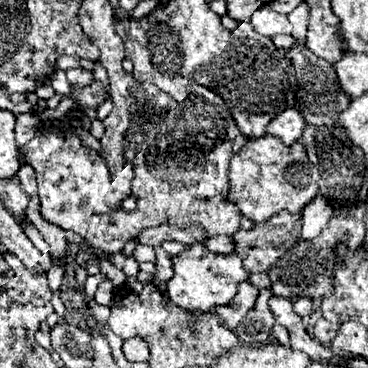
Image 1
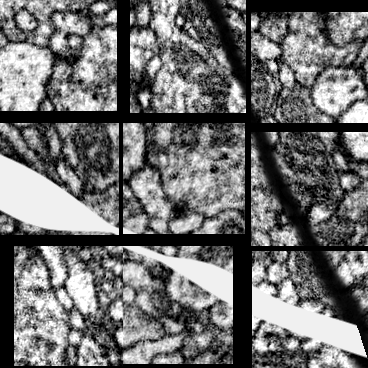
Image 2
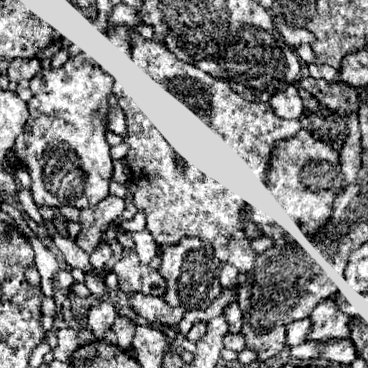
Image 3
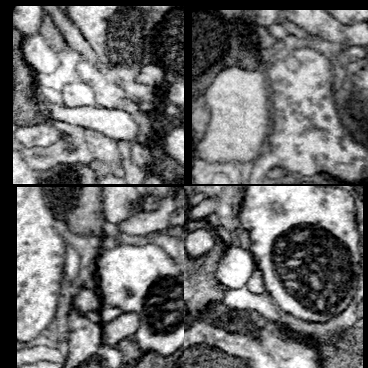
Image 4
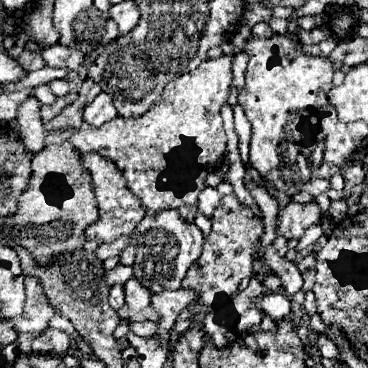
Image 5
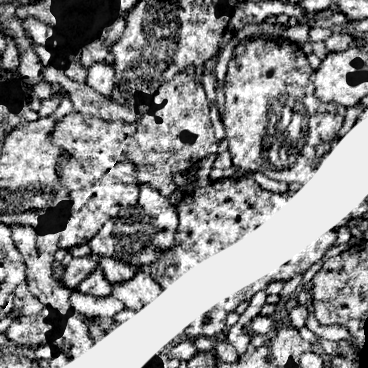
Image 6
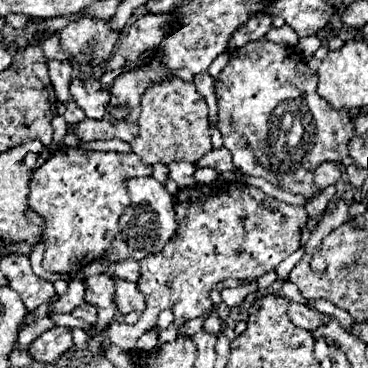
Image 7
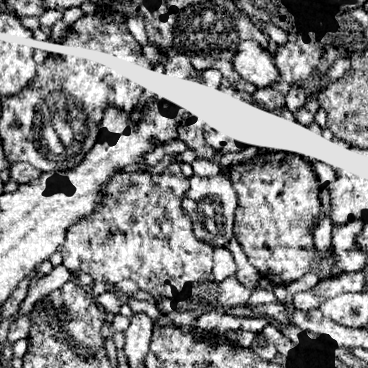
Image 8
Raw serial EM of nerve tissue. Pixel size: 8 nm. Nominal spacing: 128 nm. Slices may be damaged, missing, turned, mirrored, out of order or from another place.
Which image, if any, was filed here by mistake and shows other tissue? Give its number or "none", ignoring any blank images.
4

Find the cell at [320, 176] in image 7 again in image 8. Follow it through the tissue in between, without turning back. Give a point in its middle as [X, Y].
[22, 173]

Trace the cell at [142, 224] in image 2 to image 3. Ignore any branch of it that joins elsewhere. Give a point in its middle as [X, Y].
[101, 255]

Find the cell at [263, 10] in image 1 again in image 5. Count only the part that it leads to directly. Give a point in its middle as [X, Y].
[61, 57]

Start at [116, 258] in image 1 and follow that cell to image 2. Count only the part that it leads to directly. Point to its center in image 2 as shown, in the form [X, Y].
[133, 273]

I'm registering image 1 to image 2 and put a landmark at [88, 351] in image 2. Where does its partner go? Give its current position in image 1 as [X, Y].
[75, 334]

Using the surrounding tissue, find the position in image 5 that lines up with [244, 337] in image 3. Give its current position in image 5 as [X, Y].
[107, 321]

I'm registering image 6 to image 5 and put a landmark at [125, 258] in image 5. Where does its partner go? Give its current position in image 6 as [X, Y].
[104, 252]

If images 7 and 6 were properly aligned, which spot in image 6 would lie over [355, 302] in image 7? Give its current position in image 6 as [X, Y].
[366, 311]

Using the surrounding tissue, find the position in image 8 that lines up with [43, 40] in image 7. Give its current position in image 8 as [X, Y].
[341, 38]

